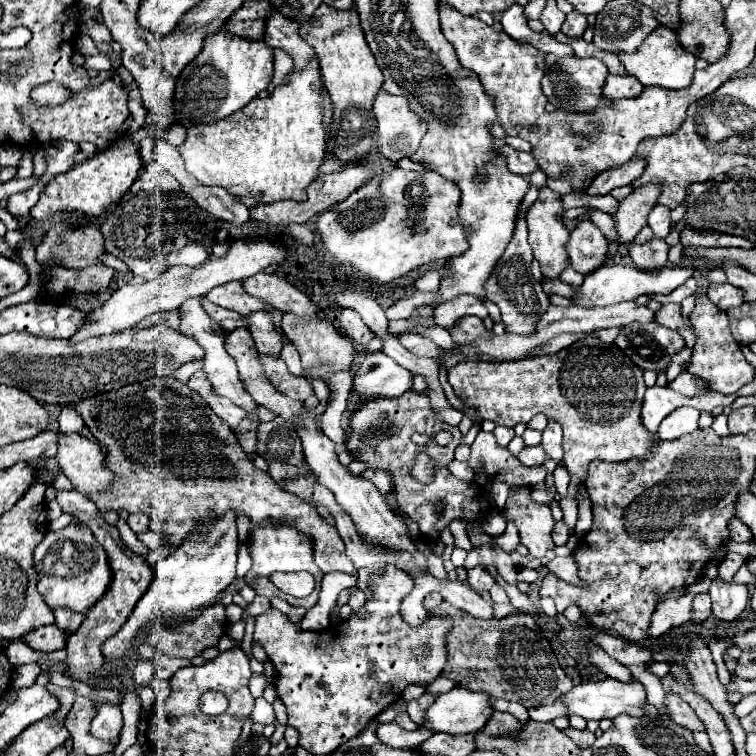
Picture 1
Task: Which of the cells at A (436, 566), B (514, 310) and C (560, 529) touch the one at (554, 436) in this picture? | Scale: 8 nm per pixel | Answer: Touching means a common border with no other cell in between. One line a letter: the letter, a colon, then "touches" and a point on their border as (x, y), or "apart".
A: apart
B: apart
C: apart

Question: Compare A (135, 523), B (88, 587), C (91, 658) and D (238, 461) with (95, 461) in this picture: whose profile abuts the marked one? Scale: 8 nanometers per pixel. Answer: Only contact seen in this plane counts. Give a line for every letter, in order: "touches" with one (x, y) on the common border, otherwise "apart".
A: apart
B: apart
C: touches (80, 493)
D: touches (109, 469)

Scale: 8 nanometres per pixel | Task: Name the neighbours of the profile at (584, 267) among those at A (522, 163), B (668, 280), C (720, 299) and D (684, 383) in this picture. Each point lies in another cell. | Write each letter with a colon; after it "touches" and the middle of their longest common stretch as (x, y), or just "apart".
A: apart
B: touches (594, 269)
C: apart
D: apart

